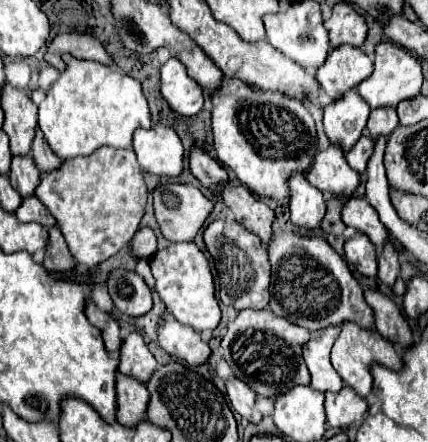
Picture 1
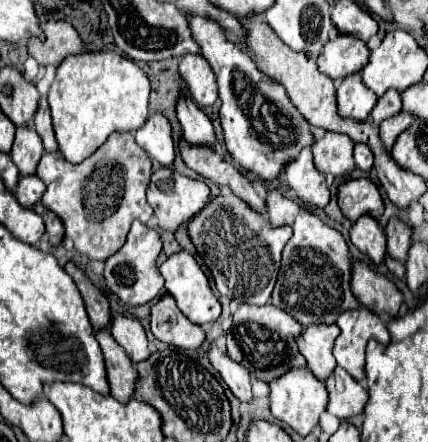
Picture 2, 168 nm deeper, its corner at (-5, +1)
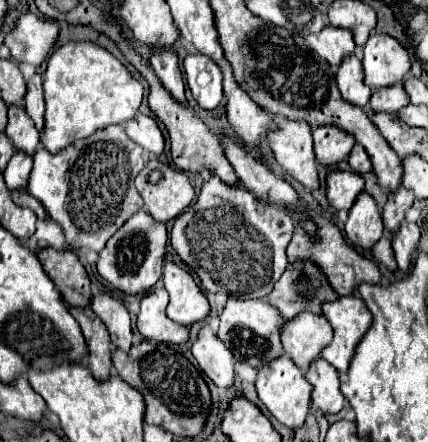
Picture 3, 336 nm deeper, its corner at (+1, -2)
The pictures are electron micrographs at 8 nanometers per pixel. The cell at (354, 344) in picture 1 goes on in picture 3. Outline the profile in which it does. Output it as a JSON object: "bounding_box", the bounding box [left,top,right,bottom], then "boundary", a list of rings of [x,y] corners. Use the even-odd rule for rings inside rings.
{"bounding_box":[320,296,372,372],"boundary":[[[340,296],[338,300],[324,304],[322,312],[334,328],[334,340],[320,356],[338,372],[346,372],[348,362],[354,356],[354,348],[372,324],[372,314],[358,296]]]}

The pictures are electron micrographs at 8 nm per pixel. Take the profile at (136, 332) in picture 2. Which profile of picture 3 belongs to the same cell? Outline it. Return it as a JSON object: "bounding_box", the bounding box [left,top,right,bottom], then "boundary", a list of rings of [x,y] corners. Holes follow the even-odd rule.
{"bounding_box":[90,292,132,350],"boundary":[[[98,292],[92,296],[90,306],[106,324],[112,344],[120,350],[128,350],[132,346],[132,328],[130,328],[130,314],[124,304],[112,298],[108,292]]]}

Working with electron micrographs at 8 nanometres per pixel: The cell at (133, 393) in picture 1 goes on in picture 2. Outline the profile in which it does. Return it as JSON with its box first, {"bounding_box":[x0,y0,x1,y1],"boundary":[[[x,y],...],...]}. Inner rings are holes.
{"bounding_box":[96,329,138,403],"boundary":[[[110,329],[96,333],[96,339],[104,351],[110,395],[116,397],[120,403],[128,403],[134,399],[134,385],[138,383],[138,373],[134,373],[134,363],[126,357],[124,349],[114,341]]]}

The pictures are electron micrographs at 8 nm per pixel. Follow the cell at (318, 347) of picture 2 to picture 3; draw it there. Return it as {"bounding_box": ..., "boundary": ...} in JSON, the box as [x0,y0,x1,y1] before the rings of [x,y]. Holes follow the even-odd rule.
{"bounding_box":[280,312,332,370],"boundary":[[[298,312],[292,320],[284,320],[280,326],[280,338],[284,352],[306,370],[312,360],[316,360],[324,346],[332,342],[332,326],[324,314]]]}

